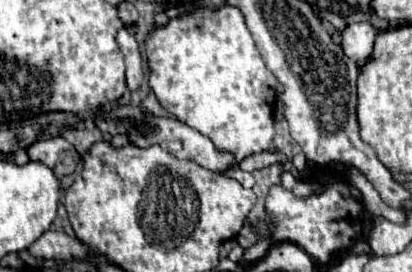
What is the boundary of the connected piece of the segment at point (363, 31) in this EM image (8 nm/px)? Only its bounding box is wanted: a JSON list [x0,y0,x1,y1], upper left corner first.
[341,21,377,65]

